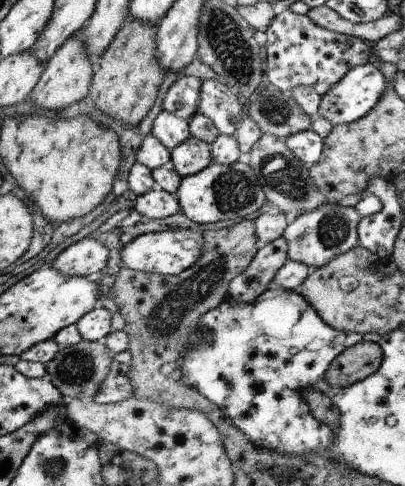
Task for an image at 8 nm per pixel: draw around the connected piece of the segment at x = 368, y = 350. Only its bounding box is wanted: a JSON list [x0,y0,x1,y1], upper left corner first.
[326,342,382,387]

